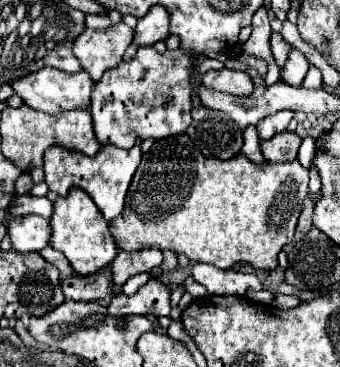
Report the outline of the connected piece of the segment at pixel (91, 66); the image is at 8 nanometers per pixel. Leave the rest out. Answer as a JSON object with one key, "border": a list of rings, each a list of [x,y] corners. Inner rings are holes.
{"border":[[[123,22],[103,30],[85,28],[77,36],[73,52],[79,58],[83,70],[87,70],[89,76],[97,82],[105,70],[121,62],[131,40],[133,40],[133,30]]]}

